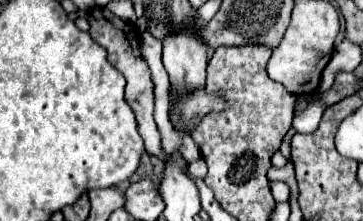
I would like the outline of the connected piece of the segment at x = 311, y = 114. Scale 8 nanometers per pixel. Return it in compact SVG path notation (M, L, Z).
M314 103L312 107L304 109L300 115L294 117L292 127L296 129L296 133L310 133L310 131L314 131L318 127L322 113L324 113L324 105L322 103Z

